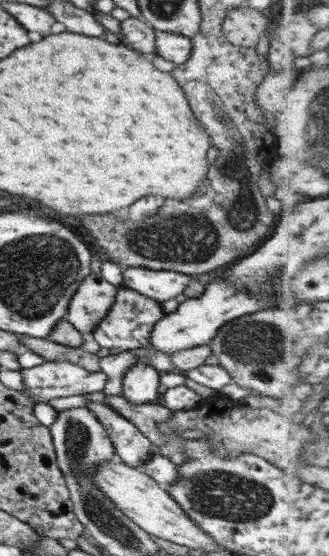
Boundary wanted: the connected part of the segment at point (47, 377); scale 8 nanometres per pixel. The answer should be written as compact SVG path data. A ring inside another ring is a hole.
M65 360L45 361L21 371L27 394L47 402L74 394L104 390L108 376L103 371L91 372Z

